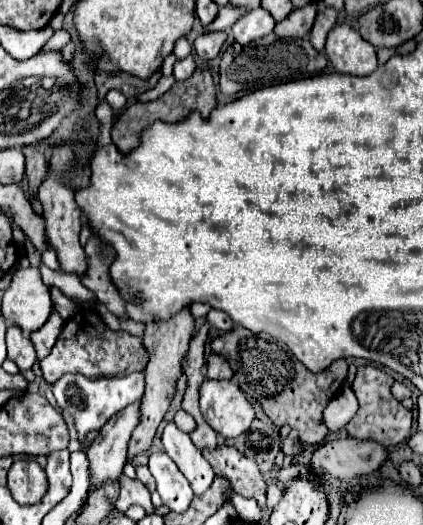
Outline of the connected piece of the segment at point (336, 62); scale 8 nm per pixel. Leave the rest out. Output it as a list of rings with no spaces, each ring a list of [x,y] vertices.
[[[337,24],[327,34],[325,54],[333,68],[341,74],[369,76],[377,68],[375,46],[361,38],[361,34],[349,24]]]

